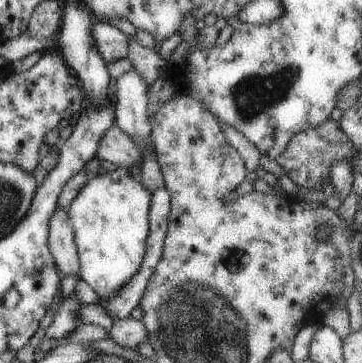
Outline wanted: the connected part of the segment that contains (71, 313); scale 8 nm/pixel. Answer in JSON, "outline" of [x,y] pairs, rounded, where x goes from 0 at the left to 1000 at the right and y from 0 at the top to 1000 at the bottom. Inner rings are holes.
{"outline":[[[207,807],[171,824],[160,860],[146,871],[144,893],[124,909],[130,939],[177,937],[199,909],[210,909],[224,893],[215,882],[221,848],[227,837],[215,832]]]}

